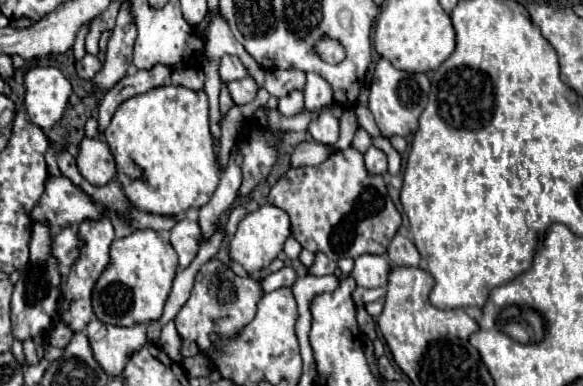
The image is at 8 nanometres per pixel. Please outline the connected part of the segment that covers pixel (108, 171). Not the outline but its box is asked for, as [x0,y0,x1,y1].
[77,138,115,186]

